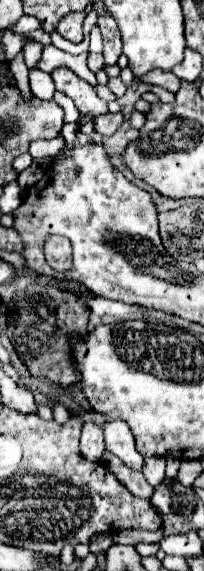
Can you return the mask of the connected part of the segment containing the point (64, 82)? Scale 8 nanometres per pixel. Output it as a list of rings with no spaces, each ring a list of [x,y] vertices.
[[[56,68],[52,72],[52,78],[56,84],[56,90],[70,96],[82,114],[96,120],[98,116],[108,112],[106,102],[100,100],[96,96],[96,92],[92,90],[92,86],[88,82],[84,82],[82,78],[78,78],[70,68]]]

